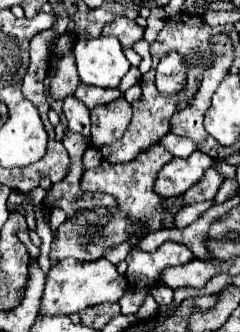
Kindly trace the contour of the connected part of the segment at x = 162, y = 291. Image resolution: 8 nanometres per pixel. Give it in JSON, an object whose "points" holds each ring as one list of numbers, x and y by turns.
{"points":[[156,285,152,289,152,296,159,306,168,306,173,302,174,290,167,286]]}

